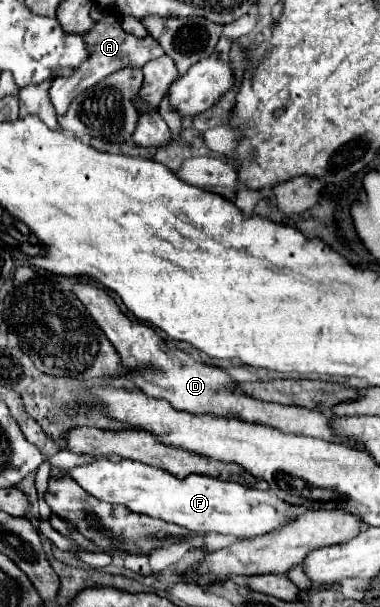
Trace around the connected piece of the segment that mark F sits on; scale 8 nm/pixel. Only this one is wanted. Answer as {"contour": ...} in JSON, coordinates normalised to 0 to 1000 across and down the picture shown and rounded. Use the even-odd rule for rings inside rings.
{"contour":[[[245,756],[229,766],[192,773],[134,773],[134,786],[182,783],[203,799],[213,799],[234,815],[297,829],[329,832],[355,845],[376,845],[392,852],[429,855],[439,862],[461,862],[471,868],[497,871],[503,878],[587,878],[618,885],[676,885],[703,875],[718,875],[766,858],[761,839],[766,832],[729,822],[718,809],[682,809],[666,802],[634,802],[613,792],[582,792],[539,783],[492,783],[487,789],[466,789],[418,769],[350,763],[339,756],[297,759],[297,756]]]}

